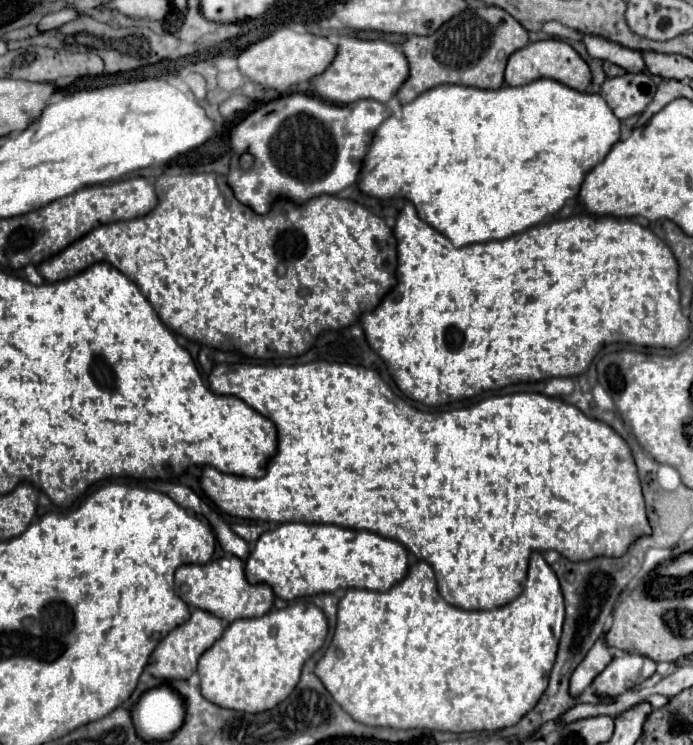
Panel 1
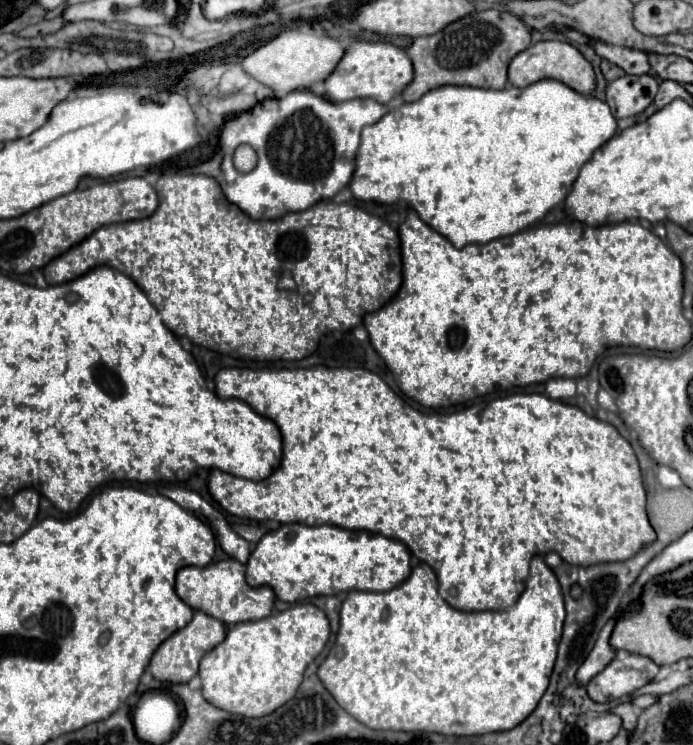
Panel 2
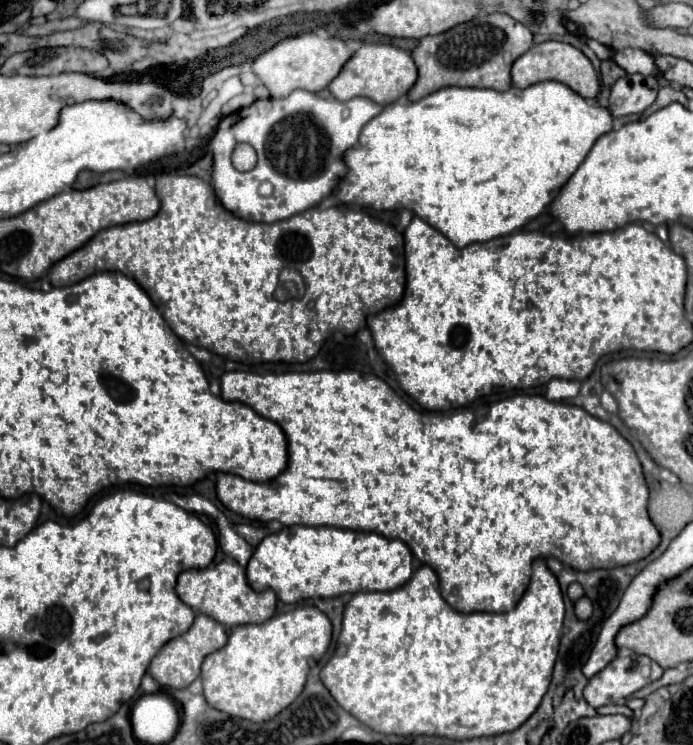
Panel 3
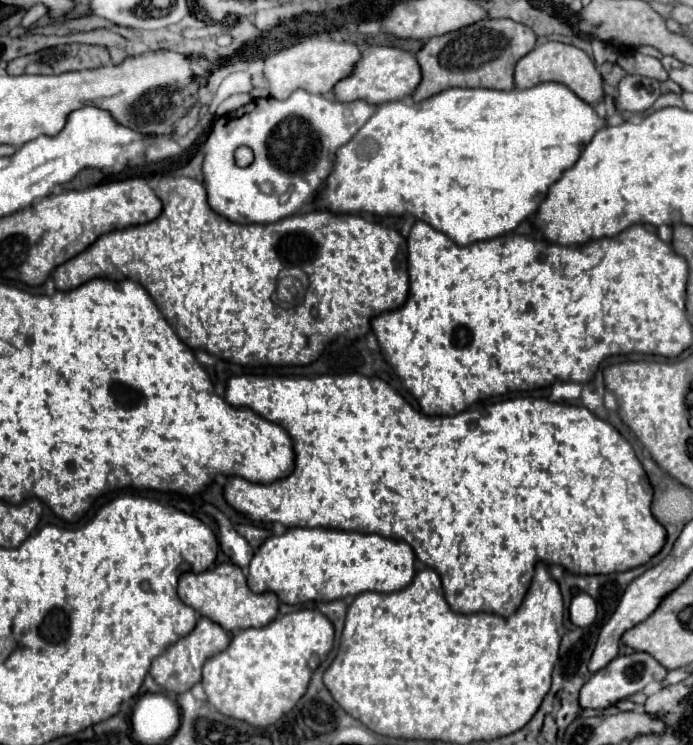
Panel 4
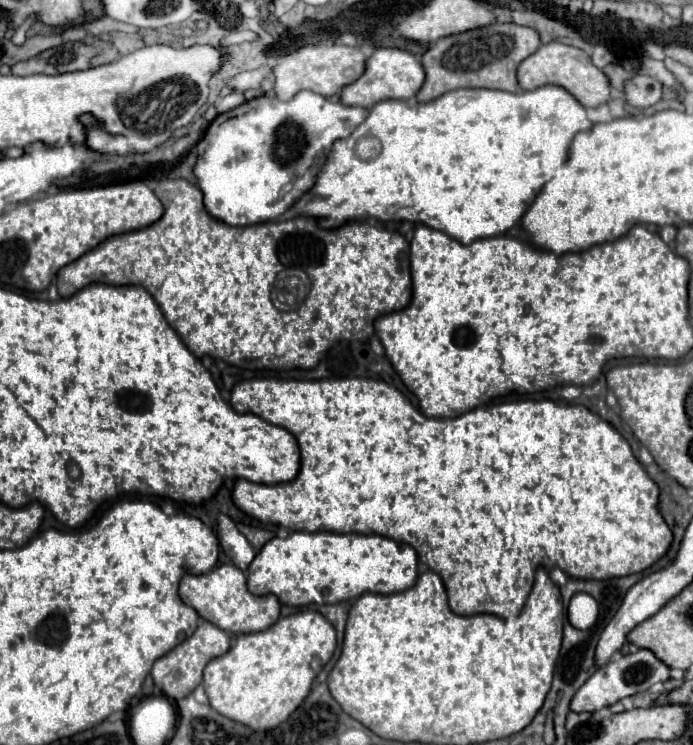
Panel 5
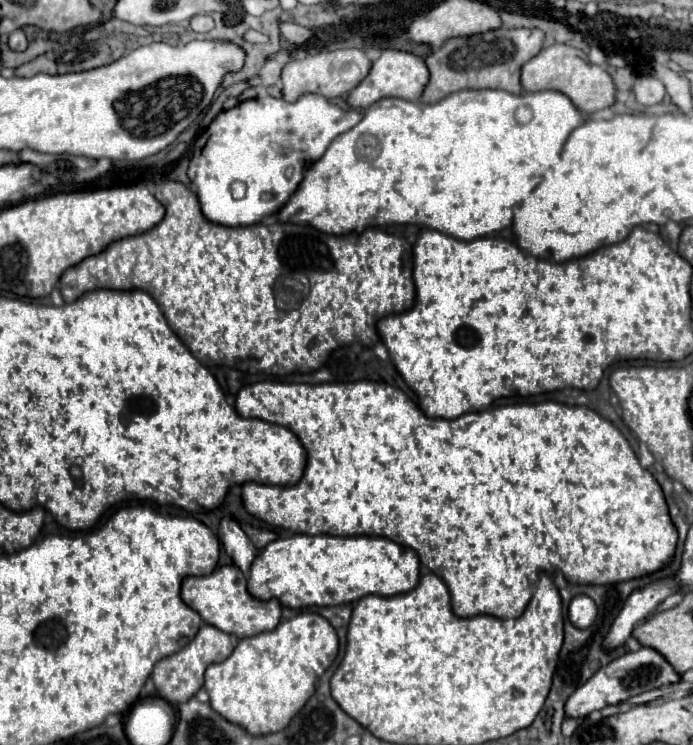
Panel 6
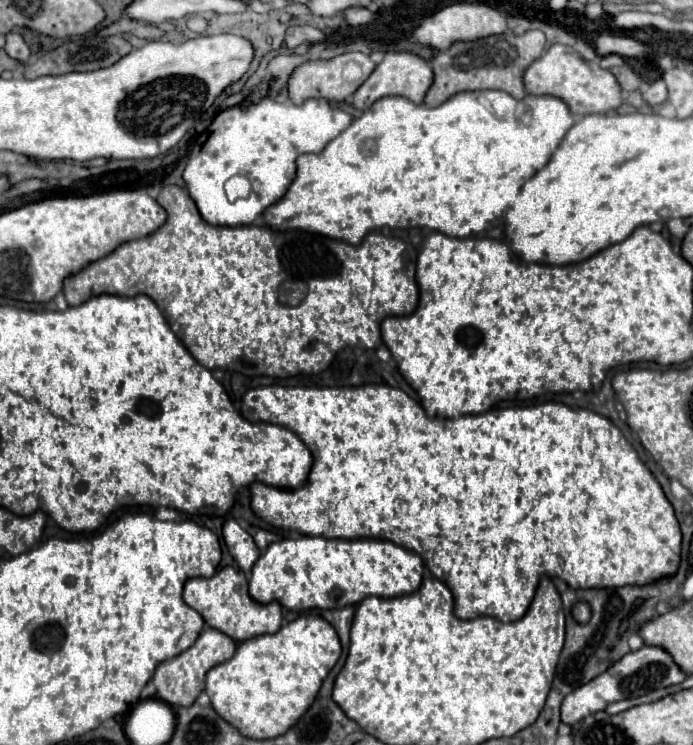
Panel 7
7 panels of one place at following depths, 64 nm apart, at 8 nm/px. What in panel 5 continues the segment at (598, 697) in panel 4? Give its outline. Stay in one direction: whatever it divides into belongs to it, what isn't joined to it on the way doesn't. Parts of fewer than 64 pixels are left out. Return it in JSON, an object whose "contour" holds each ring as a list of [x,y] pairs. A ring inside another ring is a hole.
{"contour":[[[638,650],[634,654],[624,654],[620,660],[612,660],[606,666],[600,666],[576,692],[576,696],[570,702],[572,712],[594,712],[606,706],[616,704],[618,700],[626,696],[636,696],[640,692],[646,692],[656,682],[670,680],[670,668],[656,658],[650,650]]]}

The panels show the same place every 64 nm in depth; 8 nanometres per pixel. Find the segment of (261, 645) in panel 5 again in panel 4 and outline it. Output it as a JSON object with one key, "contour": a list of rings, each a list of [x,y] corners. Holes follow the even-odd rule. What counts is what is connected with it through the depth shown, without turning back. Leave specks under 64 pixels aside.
{"contour":[[[302,608],[284,616],[278,616],[264,628],[246,628],[232,636],[232,642],[226,650],[206,660],[202,670],[202,686],[208,696],[208,702],[224,716],[232,716],[236,720],[244,720],[256,728],[264,728],[280,720],[280,716],[288,714],[304,696],[310,678],[310,658],[316,656],[320,662],[330,654],[334,646],[334,628],[330,620],[316,608]]]}

